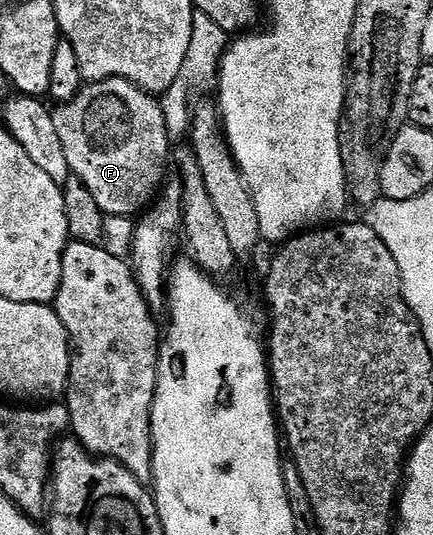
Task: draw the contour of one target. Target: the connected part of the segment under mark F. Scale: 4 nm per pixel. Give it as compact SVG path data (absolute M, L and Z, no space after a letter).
M119 77L91 81L71 101L59 104L53 115L71 174L100 203L103 213L134 217L159 196L167 180L166 164L172 161L172 142L157 96Z

